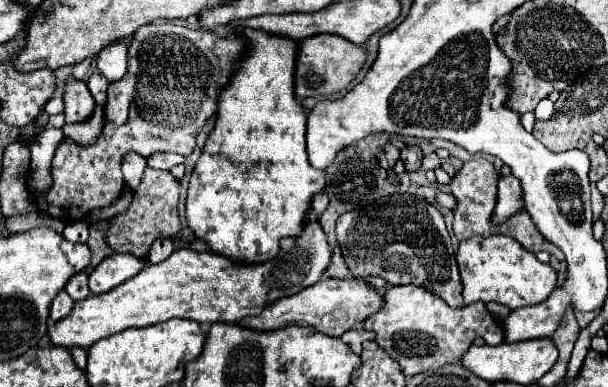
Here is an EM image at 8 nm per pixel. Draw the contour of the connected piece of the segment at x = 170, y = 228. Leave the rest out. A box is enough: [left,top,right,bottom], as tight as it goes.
[105,167,181,259]

